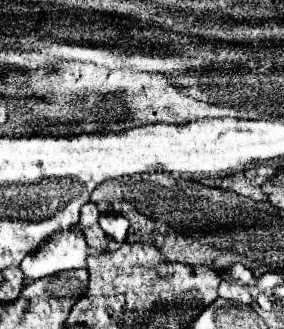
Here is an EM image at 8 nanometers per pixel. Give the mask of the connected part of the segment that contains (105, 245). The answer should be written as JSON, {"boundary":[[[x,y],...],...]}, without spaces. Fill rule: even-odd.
{"boundary":[[[95,224],[91,228],[85,228],[83,234],[85,234],[85,240],[87,240],[87,244],[93,252],[107,252],[109,250],[111,238],[101,230],[99,224]]]}

